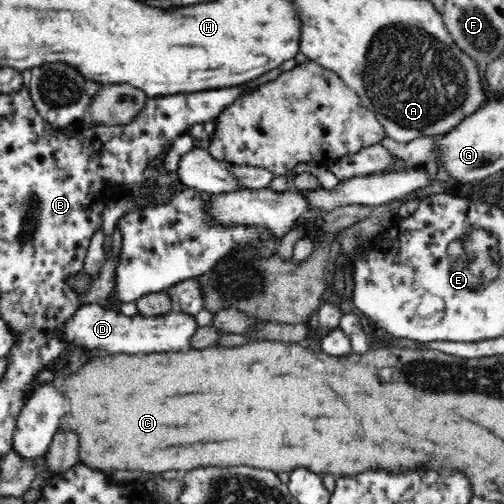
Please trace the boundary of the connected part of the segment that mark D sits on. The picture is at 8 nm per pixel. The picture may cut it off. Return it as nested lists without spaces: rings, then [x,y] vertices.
[[[90,303],[79,307],[74,316],[67,319],[58,332],[63,340],[84,346],[88,350],[106,350],[111,354],[144,355],[189,351],[192,336],[198,327],[194,315],[180,310],[171,310],[169,313],[160,316],[144,317],[136,314],[131,317],[121,312],[117,313],[114,309]]]

